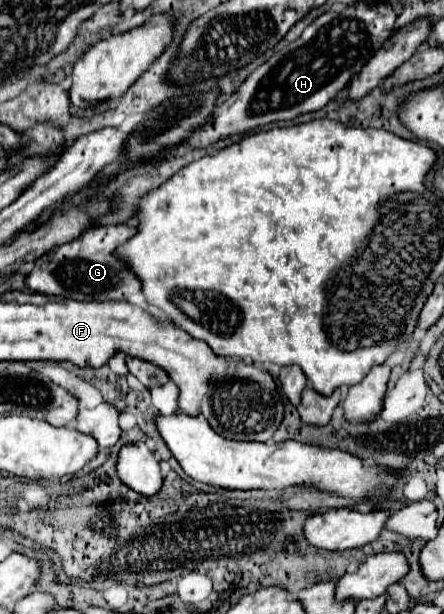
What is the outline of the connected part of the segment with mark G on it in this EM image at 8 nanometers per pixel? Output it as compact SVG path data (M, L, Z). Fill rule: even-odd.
M95 226L85 230L75 240L61 246L61 264L55 250L35 260L25 284L31 292L63 296L71 300L127 300L141 290L139 280L127 270L127 266L113 256L119 244L125 244L135 234L135 228L119 226Z

